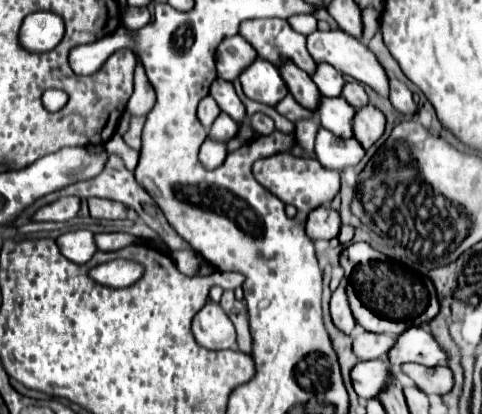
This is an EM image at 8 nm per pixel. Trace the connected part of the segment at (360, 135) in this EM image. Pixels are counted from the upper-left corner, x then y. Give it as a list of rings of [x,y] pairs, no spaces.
[[[366,104],[362,108],[356,110],[354,118],[352,118],[352,132],[354,132],[354,138],[364,146],[368,148],[370,144],[374,144],[382,132],[384,132],[384,114],[374,108],[372,104]]]

